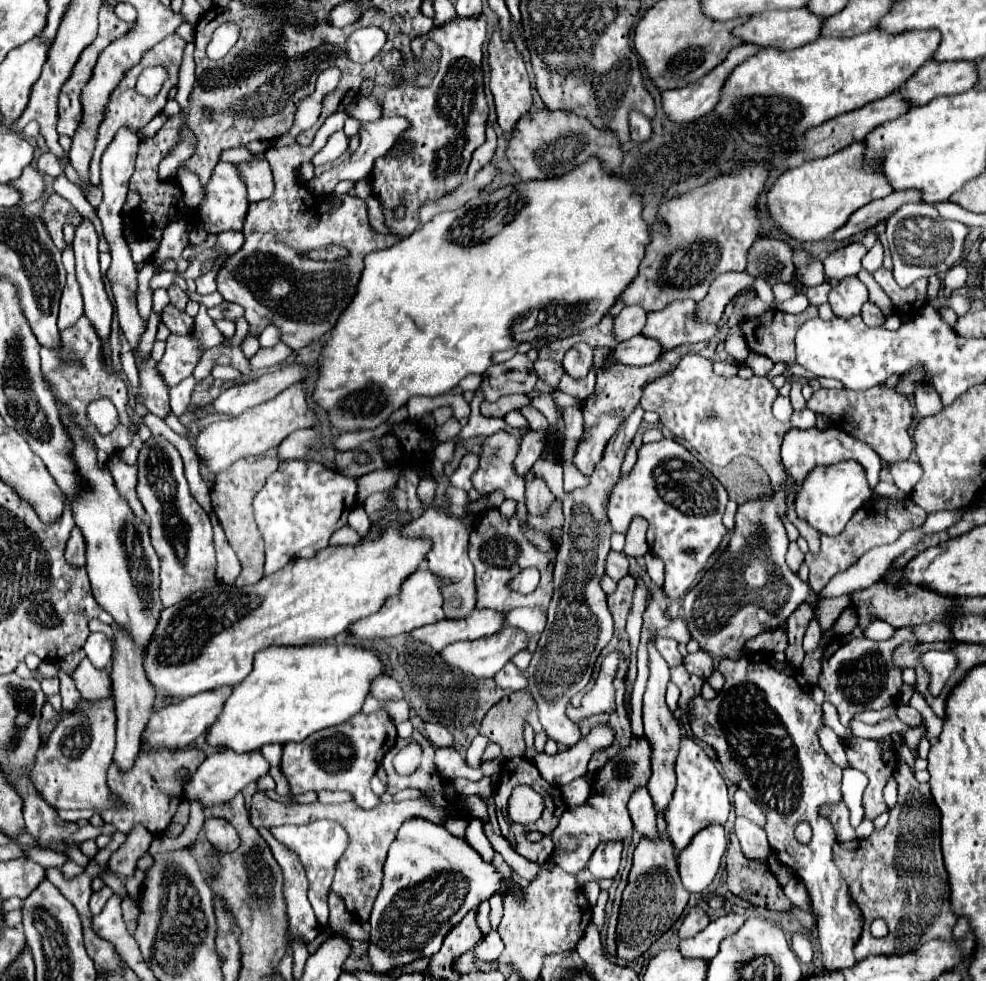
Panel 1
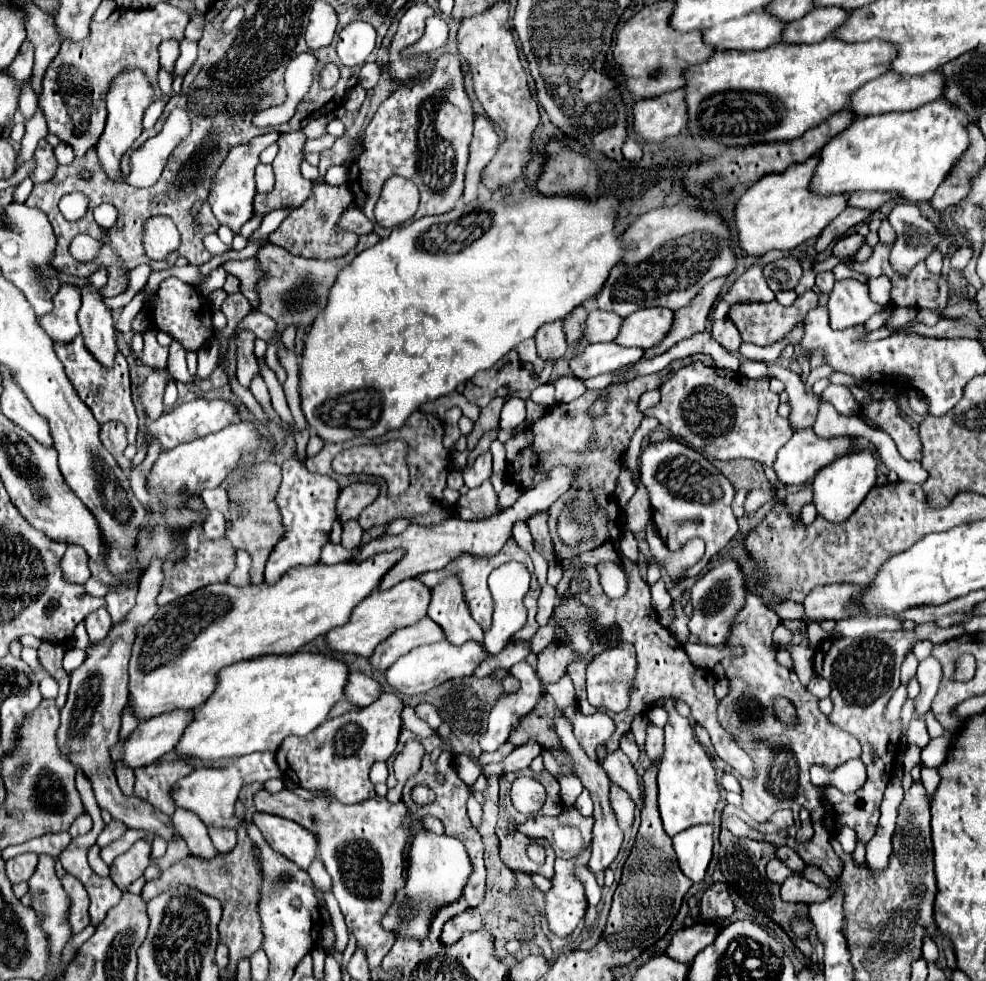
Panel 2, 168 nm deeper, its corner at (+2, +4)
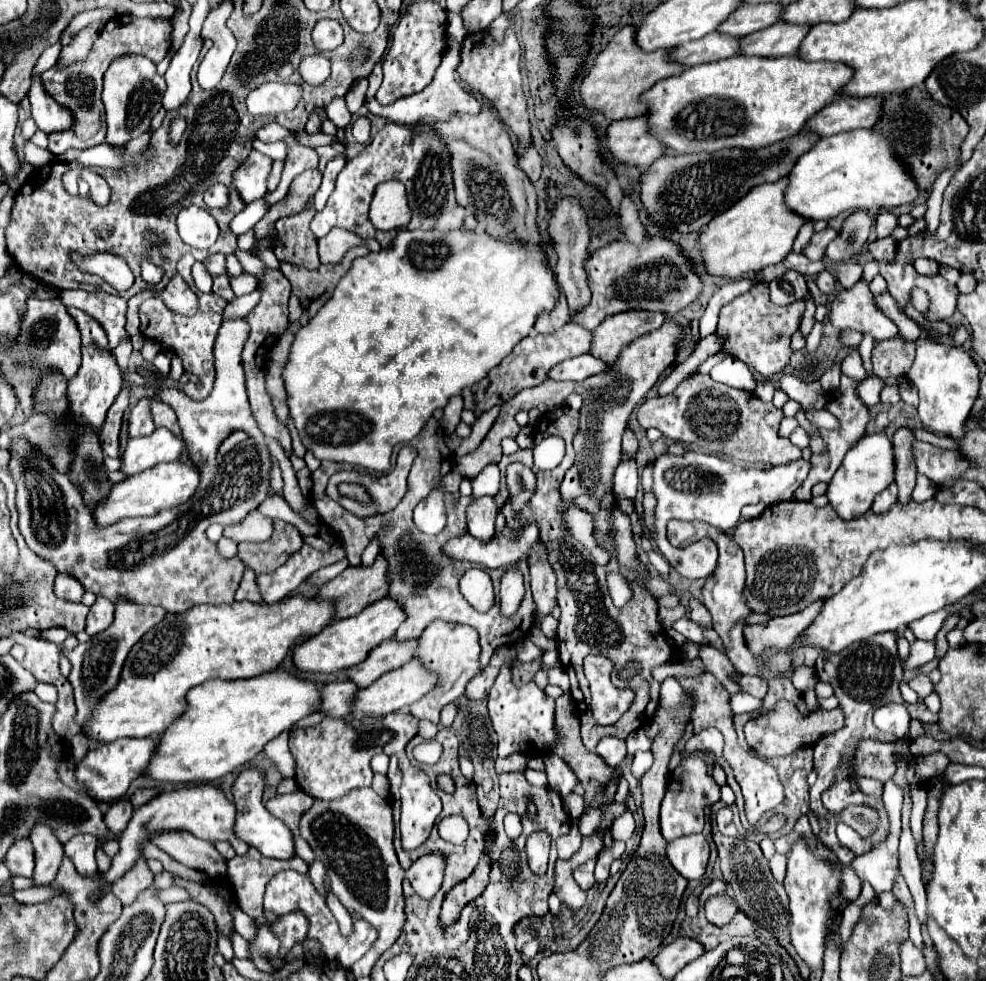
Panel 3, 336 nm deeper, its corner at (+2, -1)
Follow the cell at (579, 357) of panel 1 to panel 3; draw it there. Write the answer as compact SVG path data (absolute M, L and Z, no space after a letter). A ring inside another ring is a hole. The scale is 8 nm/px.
M573 197L561 199L557 209L553 211L553 217L551 217L551 223L549 223L549 235L551 235L551 241L555 243L553 251L555 251L555 261L557 261L555 263L557 283L567 295L571 313L575 313L575 311L579 311L579 307L585 307L589 303L589 297L591 297L591 291L589 291L587 279L585 279L585 269L583 269L583 263L589 257L587 255L589 225L587 225L585 211L583 211L583 207L579 205L577 199L573 199Z

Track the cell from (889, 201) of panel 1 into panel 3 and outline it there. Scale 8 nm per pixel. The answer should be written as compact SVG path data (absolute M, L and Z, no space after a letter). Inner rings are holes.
M825 227L825 229L819 231L819 233L813 233L809 245L803 247L803 255L805 255L807 259L811 259L811 261L821 261L823 255L825 255L825 249L827 249L827 245L829 245L829 241L835 239L835 233L837 233L837 231L831 229L831 227Z

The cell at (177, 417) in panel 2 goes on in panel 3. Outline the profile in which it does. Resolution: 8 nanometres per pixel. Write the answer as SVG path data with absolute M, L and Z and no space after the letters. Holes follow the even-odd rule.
M159 427L149 437L129 439L123 455L121 455L121 469L127 477L143 473L159 463L177 461L181 451L185 449L185 441L175 437L169 429Z

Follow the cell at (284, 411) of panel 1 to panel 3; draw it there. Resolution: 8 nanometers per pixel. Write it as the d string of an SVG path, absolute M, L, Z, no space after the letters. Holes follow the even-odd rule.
M175 461L175 463L161 463L159 467L145 471L143 475L133 475L131 479L117 483L111 489L111 493L93 507L93 519L99 527L109 527L127 517L151 517L161 513L163 509L179 507L187 503L187 499L191 499L191 495L195 493L199 485L197 473L199 471L191 461L185 461L185 463Z

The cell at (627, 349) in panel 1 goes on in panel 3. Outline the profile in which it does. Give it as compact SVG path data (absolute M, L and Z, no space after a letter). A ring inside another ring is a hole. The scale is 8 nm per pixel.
M585 353L579 357L565 359L563 363L557 363L549 369L547 377L553 381L583 381L591 375L599 375L601 371L607 371L609 365L605 365L601 359L595 359L593 355Z

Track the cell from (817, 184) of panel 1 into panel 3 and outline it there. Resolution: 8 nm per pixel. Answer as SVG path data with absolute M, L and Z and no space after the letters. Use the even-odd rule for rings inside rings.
M785 179L775 183L763 183L753 187L739 203L729 207L725 213L715 217L699 235L701 263L709 275L741 279L745 275L759 273L763 267L779 263L793 247L799 227L805 223L799 215L791 215L783 207Z

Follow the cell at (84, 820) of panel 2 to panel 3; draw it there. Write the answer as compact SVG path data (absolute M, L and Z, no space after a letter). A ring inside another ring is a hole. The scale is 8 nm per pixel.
M75 835L65 843L65 855L73 861L75 869L83 877L93 877L97 873L95 849L97 839L93 835Z

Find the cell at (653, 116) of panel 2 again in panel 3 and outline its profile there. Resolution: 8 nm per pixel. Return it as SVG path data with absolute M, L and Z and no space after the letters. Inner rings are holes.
M643 117L611 123L605 131L605 145L613 159L639 169L647 169L663 155L663 147L659 147L659 143L647 135Z

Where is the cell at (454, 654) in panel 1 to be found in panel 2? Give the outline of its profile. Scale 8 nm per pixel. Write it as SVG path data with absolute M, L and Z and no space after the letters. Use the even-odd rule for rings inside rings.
M447 640L435 642L435 644L425 644L425 646L413 648L409 654L401 656L391 668L387 668L387 682L397 692L401 692L405 696L415 696L415 694L427 692L427 690L443 684L445 680L471 676L483 660L485 660L485 650L475 640L469 640L461 646L451 646Z

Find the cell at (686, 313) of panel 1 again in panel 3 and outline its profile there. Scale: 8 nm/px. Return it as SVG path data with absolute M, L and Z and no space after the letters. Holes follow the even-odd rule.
M623 311L609 315L597 329L593 329L589 353L611 365L627 343L631 343L633 339L637 339L647 331L661 327L663 321L665 315L659 311Z

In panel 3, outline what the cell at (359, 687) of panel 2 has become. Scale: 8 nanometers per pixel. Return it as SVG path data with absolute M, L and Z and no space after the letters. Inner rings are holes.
M347 681L339 683L325 683L319 693L321 693L321 707L319 711L325 713L327 717L345 717L351 711L351 695L355 695L355 687Z

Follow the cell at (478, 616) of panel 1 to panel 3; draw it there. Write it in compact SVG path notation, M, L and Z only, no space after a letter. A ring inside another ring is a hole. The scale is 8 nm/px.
M395 639L391 641L383 641L379 643L379 647L375 647L367 659L355 667L347 669L347 677L351 683L355 683L357 687L367 687L373 681L377 681L381 675L405 665L407 661L411 661L413 649L417 647L417 641L407 641L407 643L399 643Z

